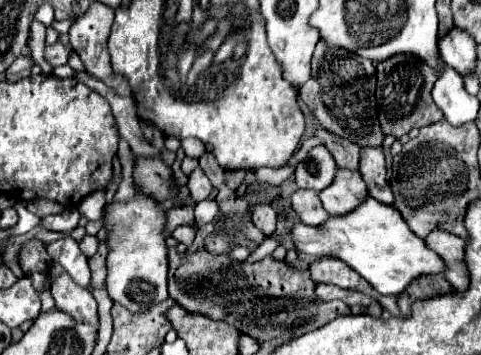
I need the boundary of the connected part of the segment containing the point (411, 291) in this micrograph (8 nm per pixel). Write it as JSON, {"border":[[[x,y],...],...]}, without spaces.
{"border":[[[420,275],[416,277],[400,295],[398,295],[398,307],[402,315],[410,313],[410,303],[416,299],[426,299],[432,295],[448,293],[452,291],[452,285],[444,279],[444,275]]]}

